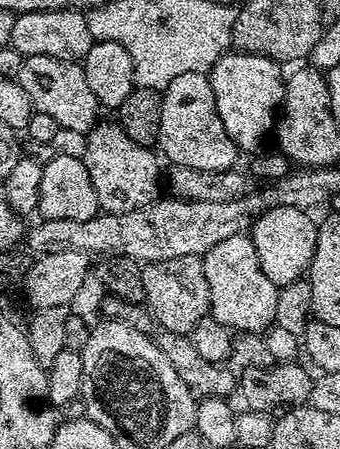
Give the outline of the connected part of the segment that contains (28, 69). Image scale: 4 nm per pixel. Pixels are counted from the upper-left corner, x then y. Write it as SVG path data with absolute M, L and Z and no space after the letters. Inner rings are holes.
M26 57L18 80L21 89L29 93L32 108L53 117L64 132L86 133L100 122L101 108L97 97L93 97L93 89L89 89L85 81L82 62L57 61L57 57Z

